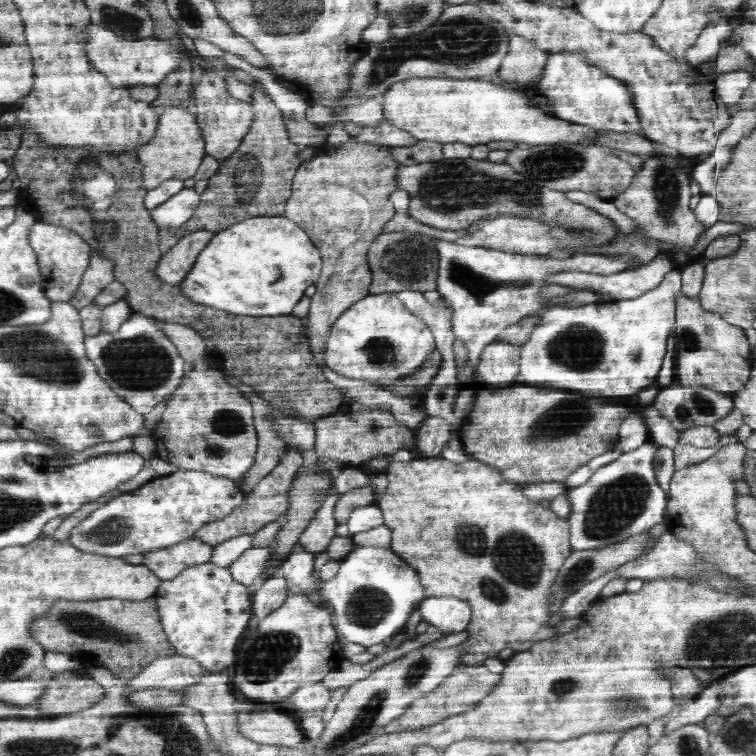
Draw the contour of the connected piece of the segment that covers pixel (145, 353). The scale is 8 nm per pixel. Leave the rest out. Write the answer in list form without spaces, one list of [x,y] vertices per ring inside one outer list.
[[[133,313],[116,333],[102,331],[97,336],[86,336],[85,349],[86,356],[93,361],[106,384],[142,415],[173,394],[188,366],[175,344],[162,331],[160,323],[142,313]]]

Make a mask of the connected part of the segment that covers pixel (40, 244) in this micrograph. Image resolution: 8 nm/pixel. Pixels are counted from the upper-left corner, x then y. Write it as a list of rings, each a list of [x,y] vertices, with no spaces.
[[[35,220],[30,229],[29,240],[36,252],[45,296],[51,302],[69,301],[90,266],[91,246],[77,233],[42,220]]]

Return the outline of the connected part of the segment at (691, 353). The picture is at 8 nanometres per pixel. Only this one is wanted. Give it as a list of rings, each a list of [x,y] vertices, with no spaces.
[[[682,292],[676,298],[675,316],[674,364],[678,371],[675,382],[684,386],[710,388],[726,395],[741,391],[749,382],[749,374],[754,365],[745,330],[728,324],[718,313],[704,310],[697,297],[686,297]]]

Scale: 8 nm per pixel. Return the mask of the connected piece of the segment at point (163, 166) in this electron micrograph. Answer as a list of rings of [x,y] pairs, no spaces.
[[[170,106],[159,116],[157,131],[145,146],[138,148],[138,162],[142,163],[143,185],[147,190],[160,186],[162,182],[172,178],[186,180],[193,177],[205,154],[205,140],[196,115],[179,106]]]

